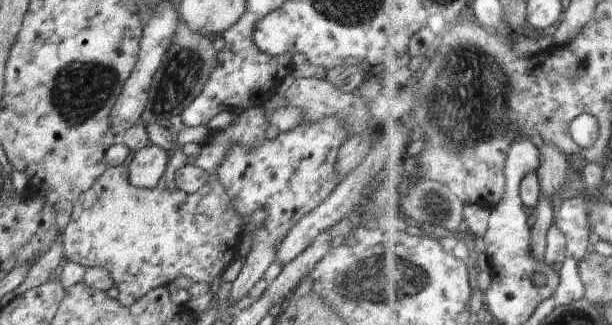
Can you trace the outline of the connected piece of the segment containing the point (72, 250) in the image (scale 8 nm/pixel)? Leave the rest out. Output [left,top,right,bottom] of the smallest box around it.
[61,107,267,307]

